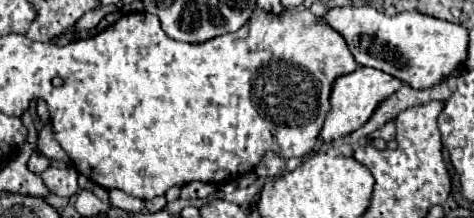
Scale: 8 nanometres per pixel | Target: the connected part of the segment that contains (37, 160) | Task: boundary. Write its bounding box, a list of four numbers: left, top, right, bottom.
[29,152,49,174]

